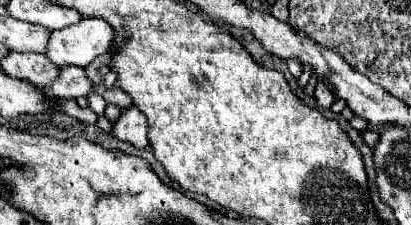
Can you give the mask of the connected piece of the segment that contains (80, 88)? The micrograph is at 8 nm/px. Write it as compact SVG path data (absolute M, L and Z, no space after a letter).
M69 65L65 69L59 69L57 79L49 87L51 95L63 97L63 99L69 99L69 97L77 99L77 97L87 95L91 91L95 91L95 85L87 79L85 69L77 69L73 65Z

